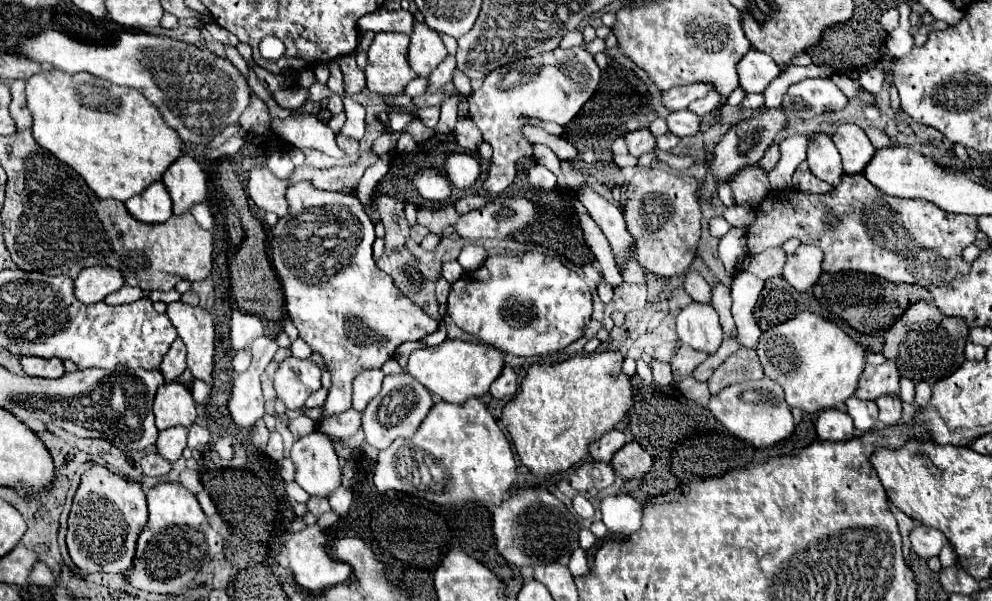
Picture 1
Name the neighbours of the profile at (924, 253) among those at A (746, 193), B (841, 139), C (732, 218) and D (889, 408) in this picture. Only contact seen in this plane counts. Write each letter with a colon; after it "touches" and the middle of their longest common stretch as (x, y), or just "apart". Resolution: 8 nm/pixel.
A: touches (762, 200)
B: touches (852, 174)
C: touches (754, 217)
D: apart

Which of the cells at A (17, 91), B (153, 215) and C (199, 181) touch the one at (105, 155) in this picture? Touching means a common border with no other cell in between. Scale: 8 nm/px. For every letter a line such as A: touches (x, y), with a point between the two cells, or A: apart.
A: touches (26, 105)
B: touches (143, 190)
C: touches (171, 162)

